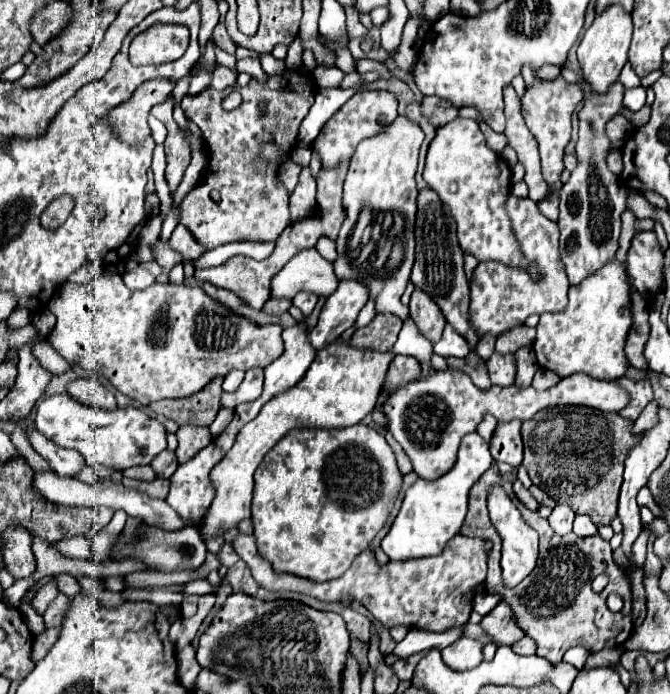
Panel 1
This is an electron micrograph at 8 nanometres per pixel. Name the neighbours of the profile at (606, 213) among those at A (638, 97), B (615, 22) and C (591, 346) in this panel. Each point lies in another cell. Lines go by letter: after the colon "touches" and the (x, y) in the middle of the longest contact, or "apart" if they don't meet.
A: touches (623, 99)
B: touches (607, 91)
C: touches (592, 274)

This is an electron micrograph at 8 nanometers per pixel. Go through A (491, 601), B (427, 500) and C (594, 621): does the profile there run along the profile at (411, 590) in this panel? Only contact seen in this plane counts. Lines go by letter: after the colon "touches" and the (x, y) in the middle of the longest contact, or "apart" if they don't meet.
A: touches (472, 601)
B: touches (429, 555)
C: touches (489, 551)

